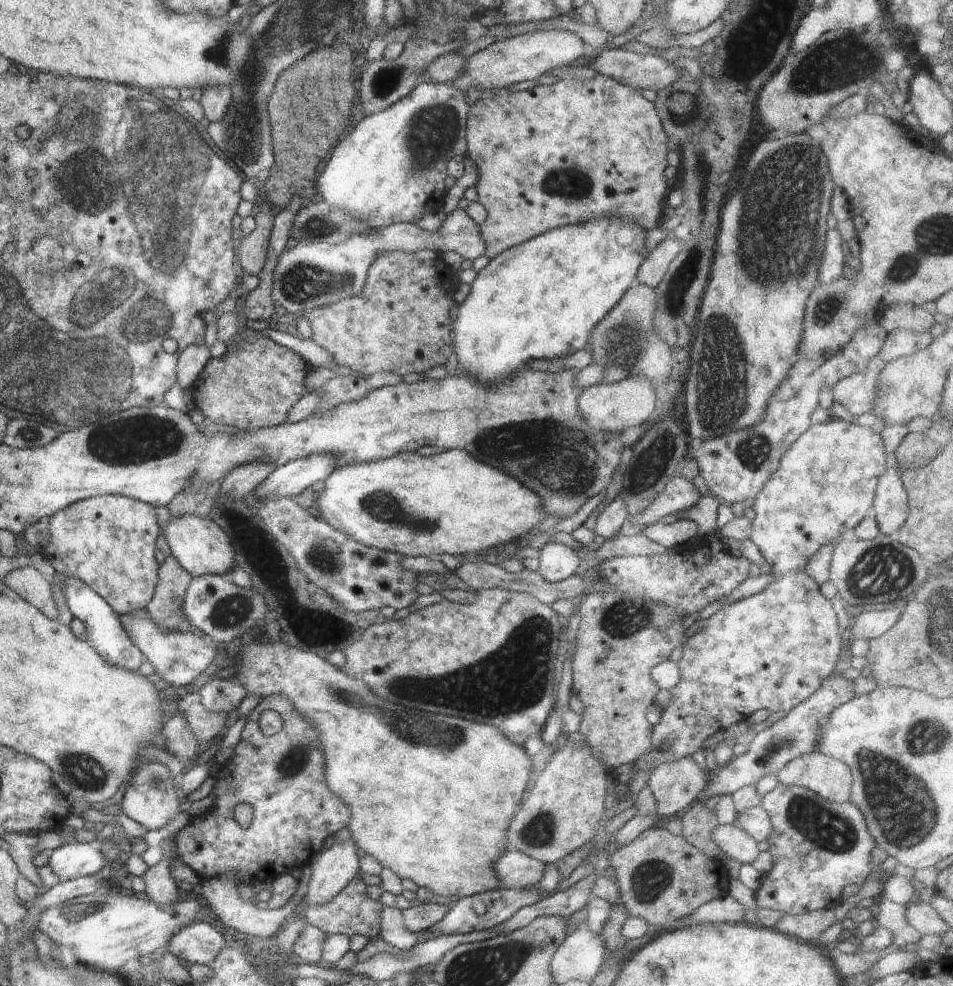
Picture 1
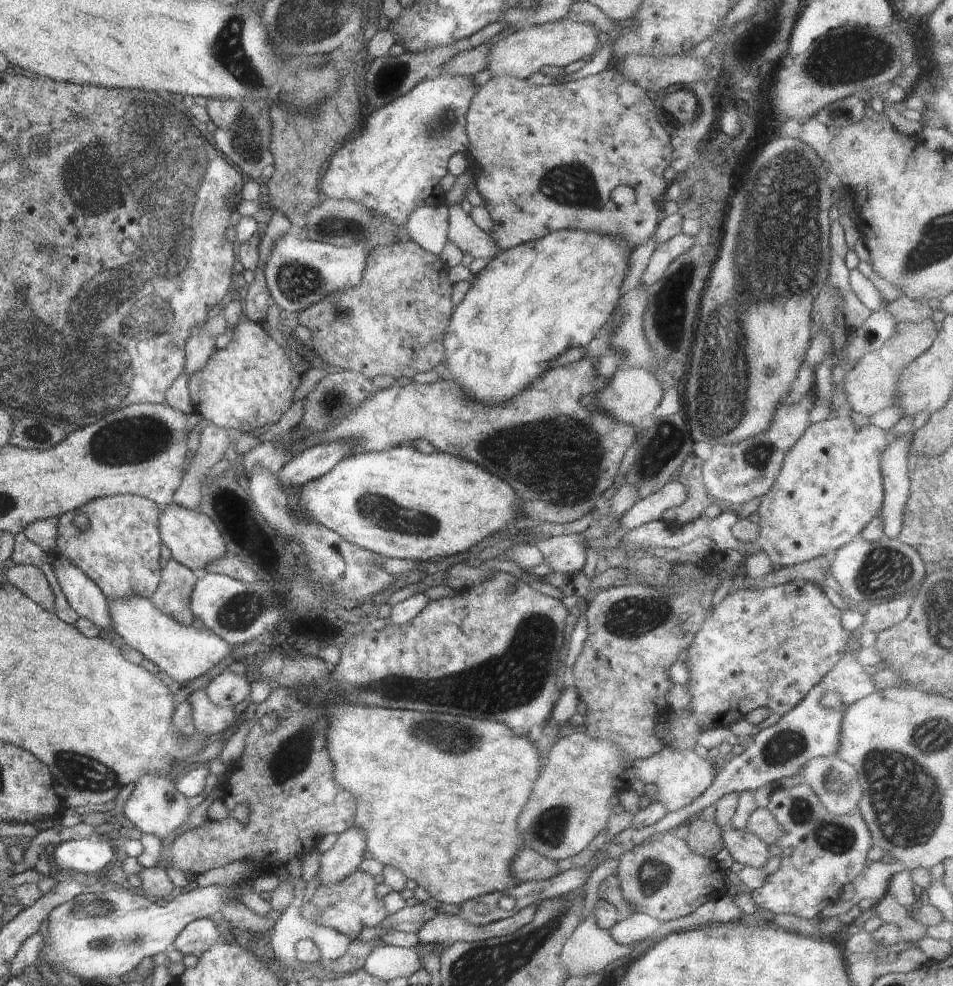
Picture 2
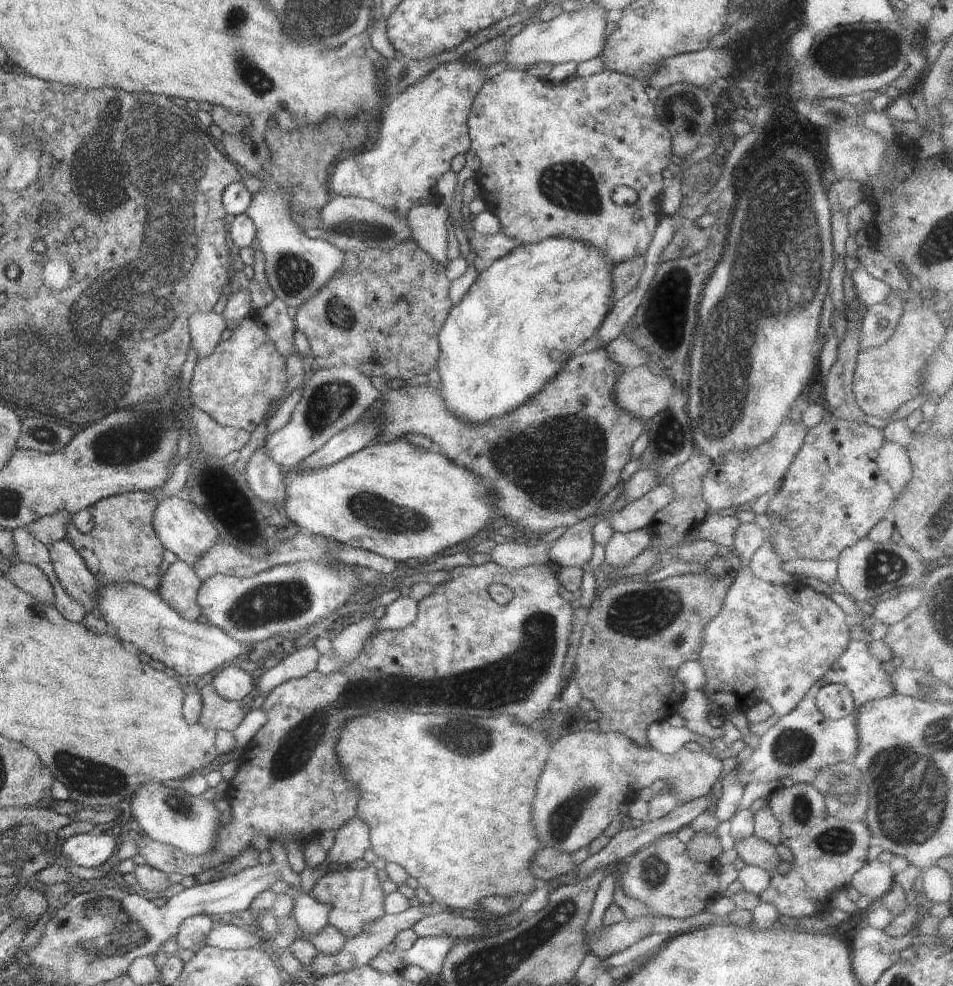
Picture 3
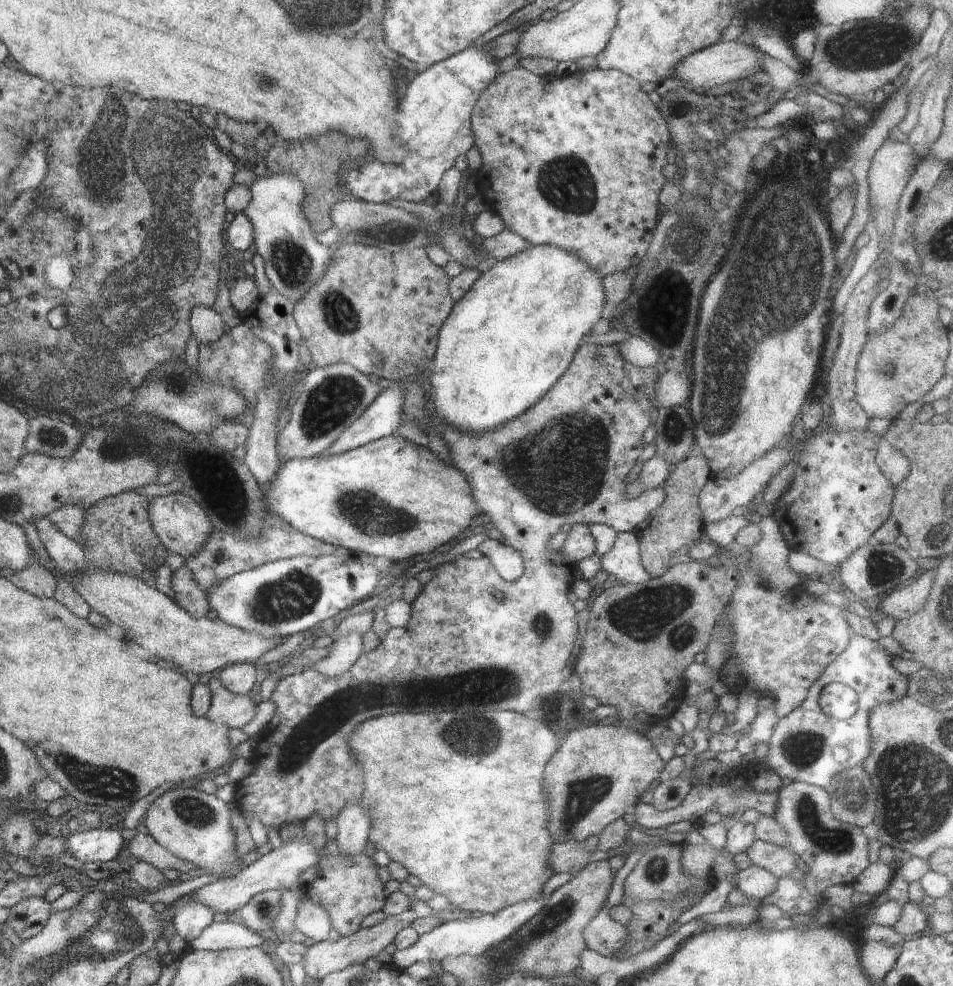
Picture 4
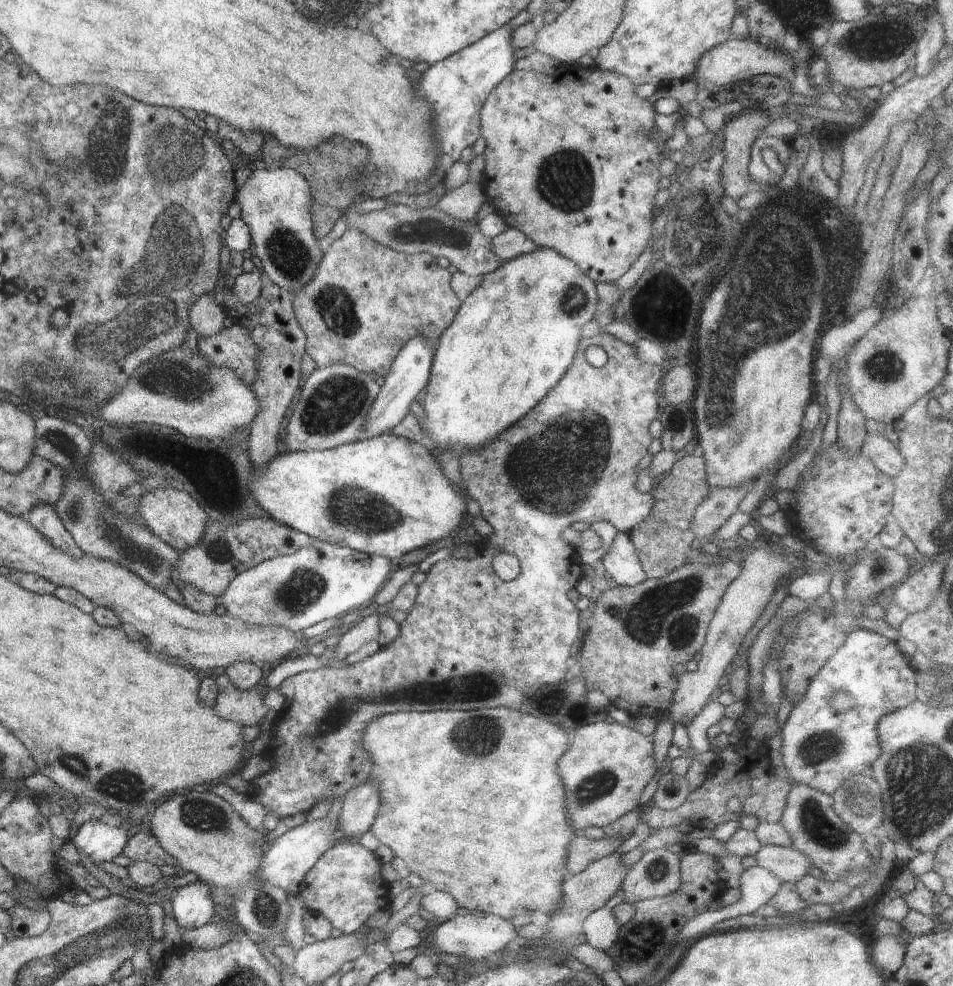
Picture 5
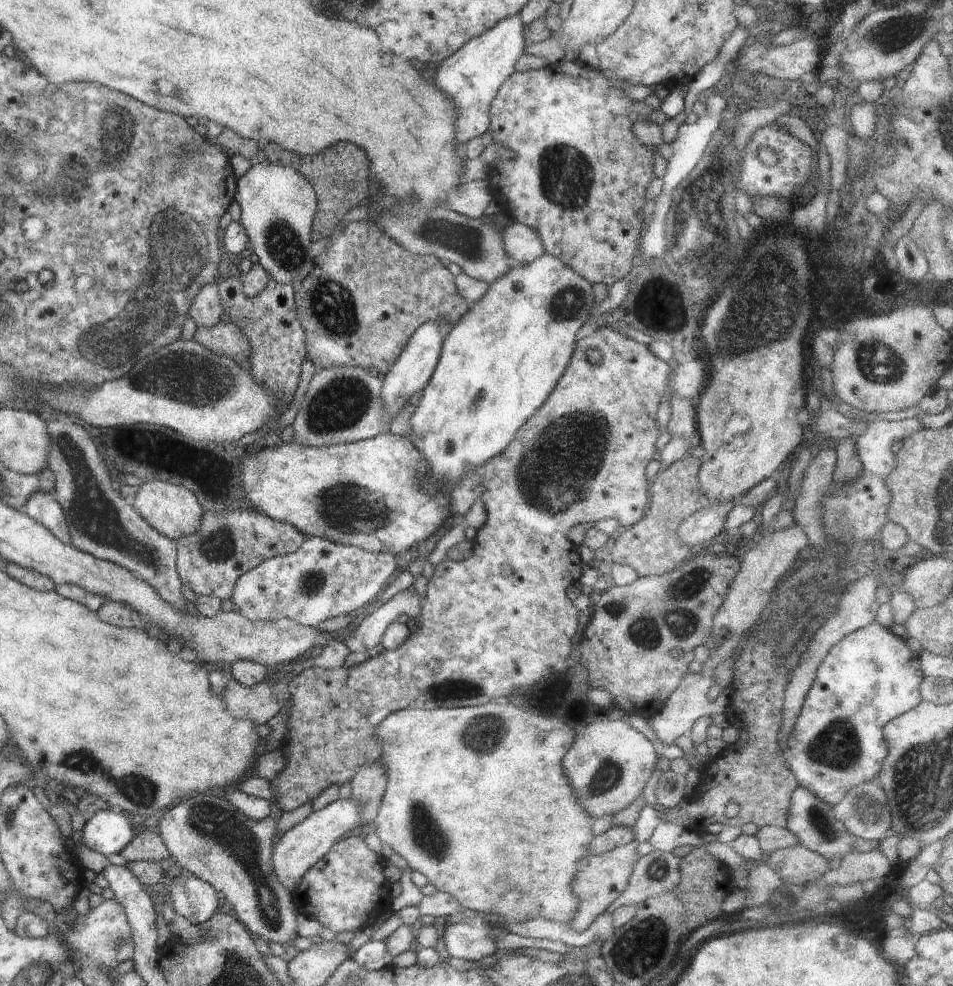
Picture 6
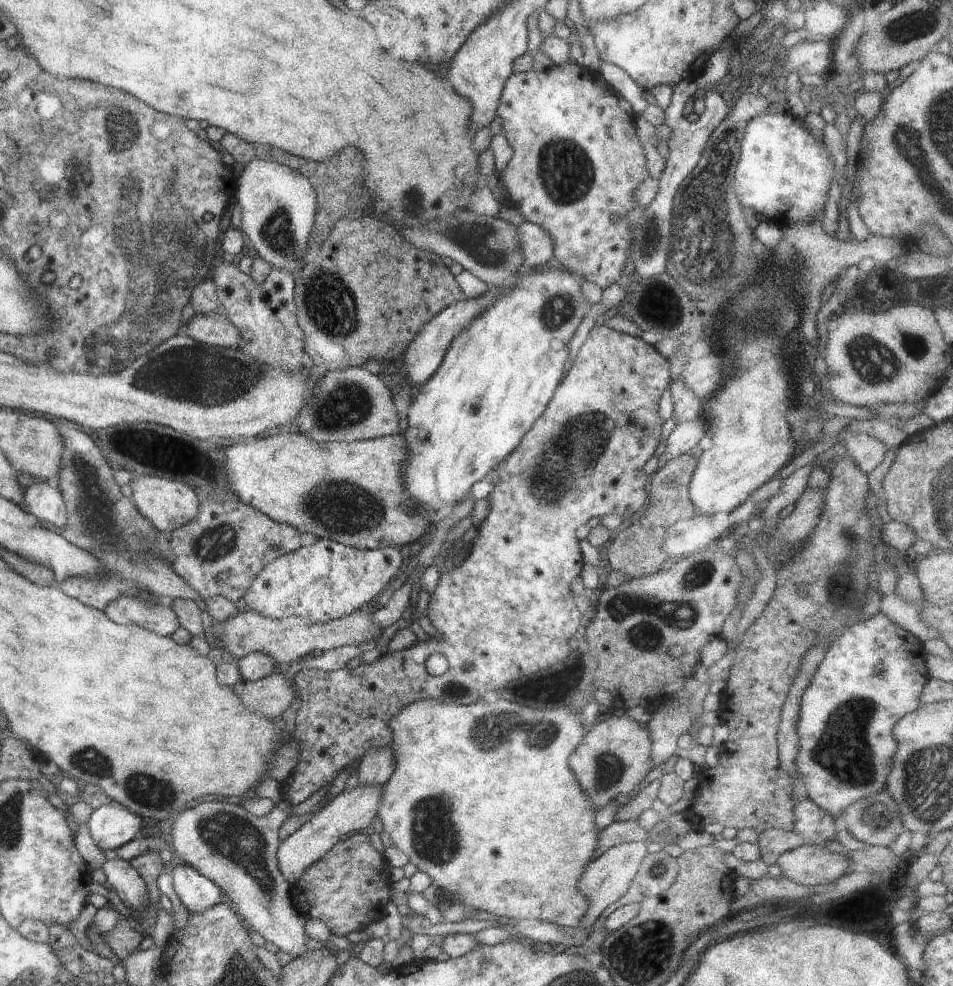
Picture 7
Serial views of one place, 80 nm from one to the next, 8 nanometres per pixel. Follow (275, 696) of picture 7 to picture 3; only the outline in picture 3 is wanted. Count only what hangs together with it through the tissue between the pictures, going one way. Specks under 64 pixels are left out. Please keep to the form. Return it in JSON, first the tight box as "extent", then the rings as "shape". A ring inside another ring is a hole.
{"extent":[199,682,248,731],"shape":[[[211,682],[200,688],[201,713],[199,723],[207,729],[234,731],[248,709],[240,701],[225,701],[213,689]]]}

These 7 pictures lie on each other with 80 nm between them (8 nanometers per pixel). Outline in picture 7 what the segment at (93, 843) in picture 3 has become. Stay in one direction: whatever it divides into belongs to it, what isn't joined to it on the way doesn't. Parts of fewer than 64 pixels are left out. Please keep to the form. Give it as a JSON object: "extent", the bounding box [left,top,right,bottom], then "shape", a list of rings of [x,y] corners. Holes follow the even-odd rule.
{"extent":[88,802,142,850],"shape":[[[111,802],[106,806],[96,808],[90,820],[88,830],[94,844],[101,850],[115,850],[127,845],[142,828],[140,818],[118,802]]]}

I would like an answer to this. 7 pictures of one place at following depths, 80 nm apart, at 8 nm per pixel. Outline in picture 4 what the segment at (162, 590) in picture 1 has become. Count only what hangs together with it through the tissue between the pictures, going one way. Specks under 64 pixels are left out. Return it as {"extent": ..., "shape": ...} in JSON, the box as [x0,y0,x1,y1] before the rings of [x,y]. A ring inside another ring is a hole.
{"extent":[172,566,210,618],"shape":[[[182,566],[172,575],[173,600],[194,618],[203,618],[210,612],[208,594],[193,581],[192,572]]]}

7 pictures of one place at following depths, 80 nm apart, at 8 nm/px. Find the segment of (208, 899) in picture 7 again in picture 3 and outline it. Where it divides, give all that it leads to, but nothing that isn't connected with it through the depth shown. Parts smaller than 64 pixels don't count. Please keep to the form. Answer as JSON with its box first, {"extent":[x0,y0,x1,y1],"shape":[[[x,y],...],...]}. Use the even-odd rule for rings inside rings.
{"extent":[177,915,214,954],"shape":[[[196,915],[186,919],[177,932],[178,946],[182,946],[189,954],[195,954],[205,946],[213,926],[214,922],[206,915]]]}

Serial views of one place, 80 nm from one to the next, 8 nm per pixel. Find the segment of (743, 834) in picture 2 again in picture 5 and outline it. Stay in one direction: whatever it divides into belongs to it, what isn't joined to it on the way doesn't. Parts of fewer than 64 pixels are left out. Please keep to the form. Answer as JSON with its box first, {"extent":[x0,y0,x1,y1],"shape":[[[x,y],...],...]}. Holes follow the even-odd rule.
{"extent":[755,846,814,884],"shape":[[[761,846],[755,858],[759,866],[772,872],[781,882],[796,884],[814,868],[812,858],[793,847]]]}

